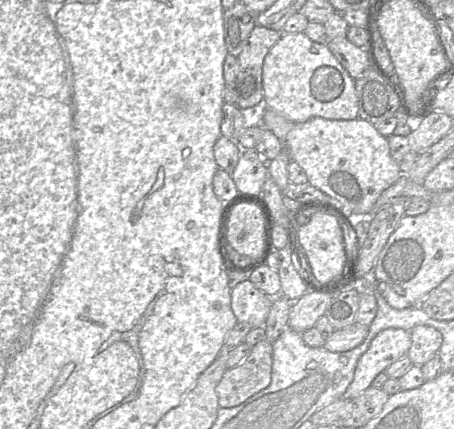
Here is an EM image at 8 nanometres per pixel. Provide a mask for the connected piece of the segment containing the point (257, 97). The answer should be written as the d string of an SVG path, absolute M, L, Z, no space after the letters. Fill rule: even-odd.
M256 25L248 36L237 57L239 69L233 82L235 103L240 109L253 107L263 100L263 62L281 35L282 32Z

